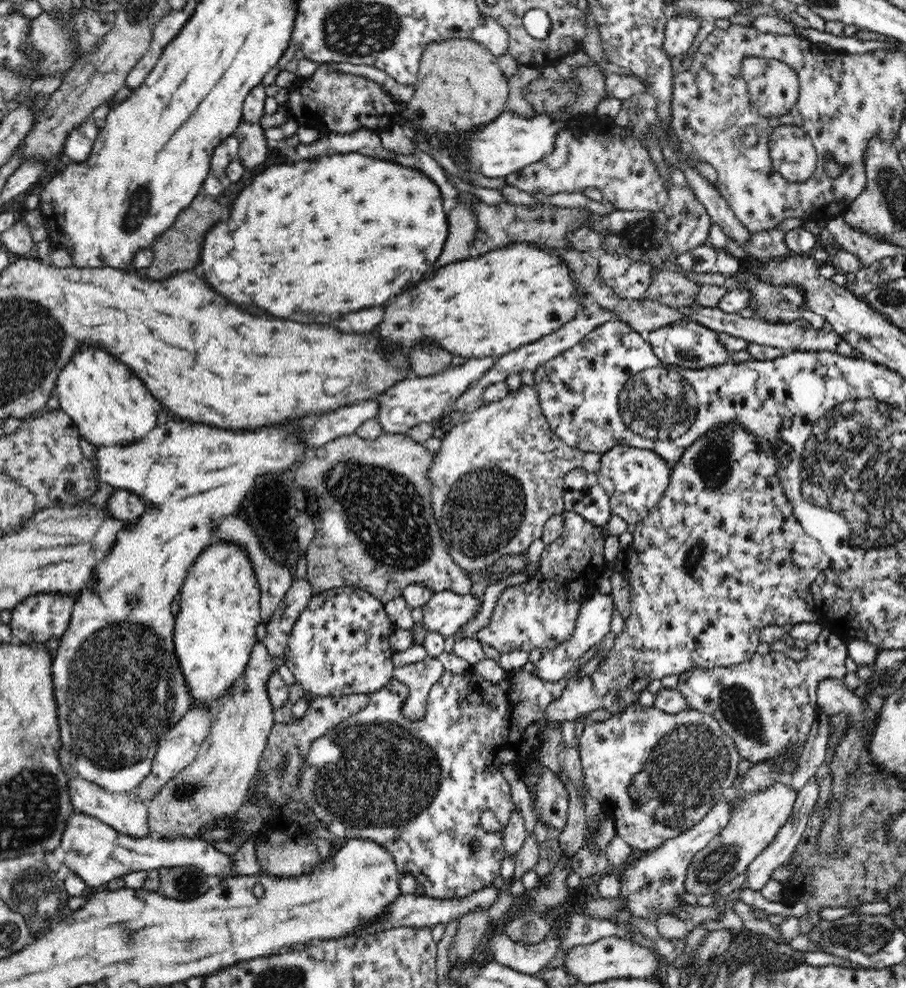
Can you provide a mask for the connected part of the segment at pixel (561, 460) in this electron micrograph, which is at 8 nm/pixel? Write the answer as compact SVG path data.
M522 384L516 390L509 390L506 399L496 403L483 405L478 409L470 410L470 412L459 413L459 422L457 422L450 431L445 434L442 439L438 452L435 452L433 461L431 462L429 471L429 479L431 480L431 503L433 515L438 525L442 540L449 555L453 561L464 571L473 572L474 570L484 570L486 566L496 564L500 558L512 556L512 554L524 554L528 548L536 540L541 538L543 526L546 521L554 514L559 514L565 510L563 501L563 484L564 476L576 468L582 467L584 452L578 451L572 446L568 446L561 438L555 436L548 424L547 418L540 407L540 399L538 399L535 387Z

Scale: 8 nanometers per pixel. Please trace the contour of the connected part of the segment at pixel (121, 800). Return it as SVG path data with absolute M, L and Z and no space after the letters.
M64 749L59 751L59 760L69 776L70 801L72 801L75 811L86 814L93 818L98 818L101 822L114 827L120 834L127 834L134 838L148 837L148 810L147 802L140 800L133 792L108 792L94 783L78 777L70 766L69 754Z

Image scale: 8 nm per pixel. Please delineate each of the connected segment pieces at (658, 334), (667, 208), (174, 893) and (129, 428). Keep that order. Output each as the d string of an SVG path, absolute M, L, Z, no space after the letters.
M680 320L650 332L647 342L652 347L653 353L664 364L690 370L718 368L728 363L731 353L724 344L720 343L719 334L716 331L690 320Z
M672 185L667 190L666 202L660 211L667 218L666 240L673 248L674 261L686 250L707 244L708 230L713 220L694 191Z
M170 866L157 869L159 893L179 901L189 901L211 890L213 881L195 866Z
M82 346L70 358L70 362L58 373L53 394L60 401L59 409L74 421L80 438L86 439L95 447L124 446L138 442L156 427L156 418L160 412L160 402L150 394L142 380L134 376L128 366L124 366L120 360L98 346Z

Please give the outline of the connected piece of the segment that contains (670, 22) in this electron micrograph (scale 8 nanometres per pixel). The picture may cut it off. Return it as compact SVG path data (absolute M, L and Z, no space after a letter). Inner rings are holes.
M672 15L667 20L664 32L664 51L672 58L679 54L685 54L692 46L701 20L696 15Z

